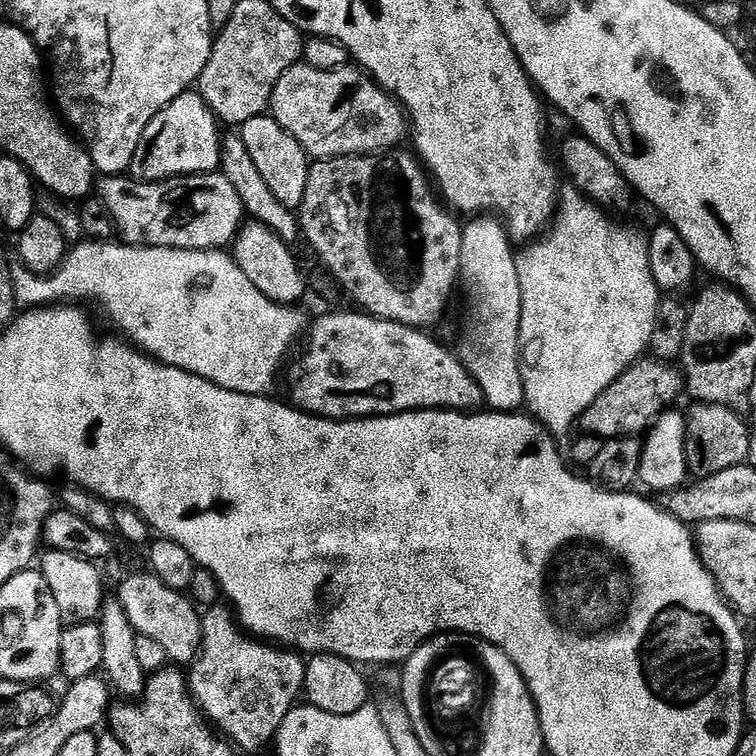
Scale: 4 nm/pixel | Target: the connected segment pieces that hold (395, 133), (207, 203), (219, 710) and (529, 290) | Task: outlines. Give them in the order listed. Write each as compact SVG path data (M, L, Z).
M309 64L294 65L274 86L270 105L271 115L285 128L312 158L331 158L334 156L371 156L396 150L405 143L410 132L410 121L399 100L384 91L367 72L356 66L345 66L333 72L319 72Z
M219 171L202 176L176 176L173 180L162 180L154 184L133 180L124 174L104 176L101 181L98 184L98 199L106 206L106 210L110 210L115 235L123 243L132 244L135 248L181 248L219 252L235 241L236 235L246 223L242 198L238 198L233 184L226 182Z
M223 607L203 609L200 656L186 672L188 693L205 720L233 748L260 752L275 741L282 718L301 699L306 660L295 651L249 636L238 626L231 607Z
M575 190L561 191L558 197L558 211L554 223L543 236L529 243L519 253L518 282L522 286L522 326L520 327L520 369L524 379L524 402L527 411L539 420L549 432L561 434L577 427L580 415L606 391L611 384L624 373L628 367L635 364L649 351L650 334L654 330L654 318L658 314L658 306L662 299L660 288L656 285L656 276L652 273L652 256L648 253L650 244L636 232L623 228L620 224L612 224L613 217L599 204L583 196Z

